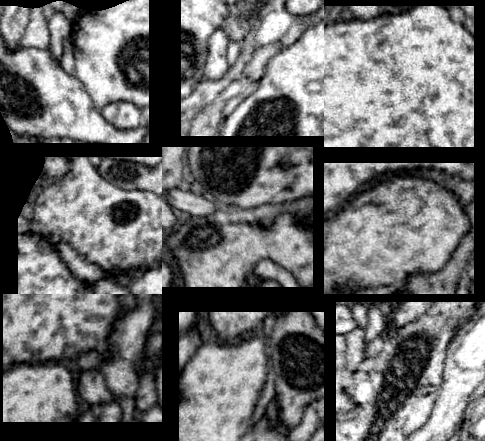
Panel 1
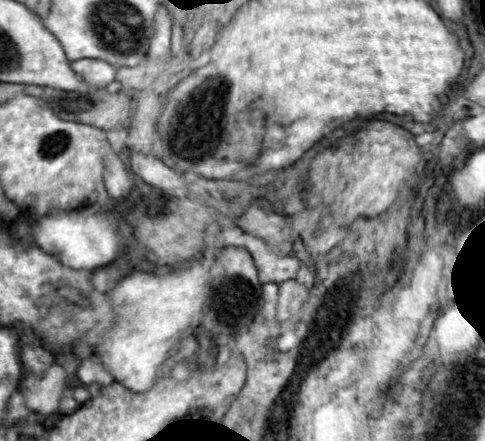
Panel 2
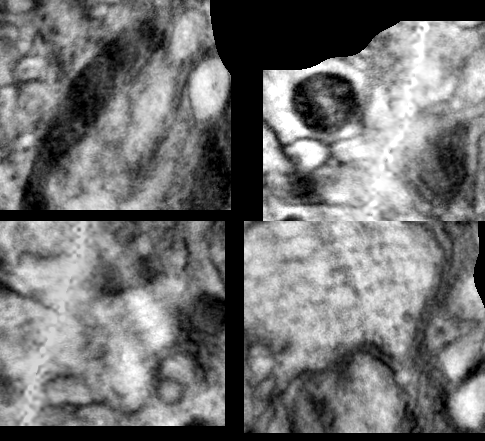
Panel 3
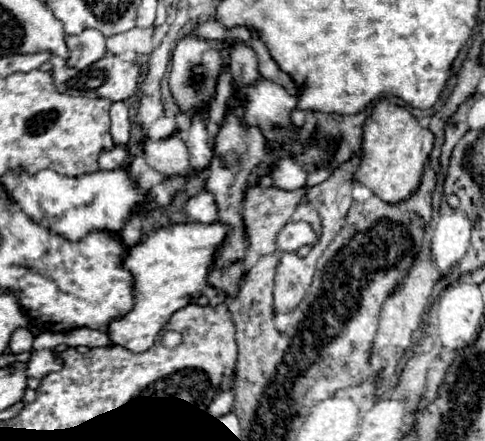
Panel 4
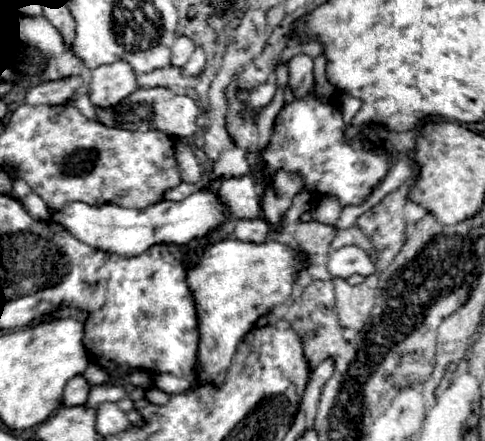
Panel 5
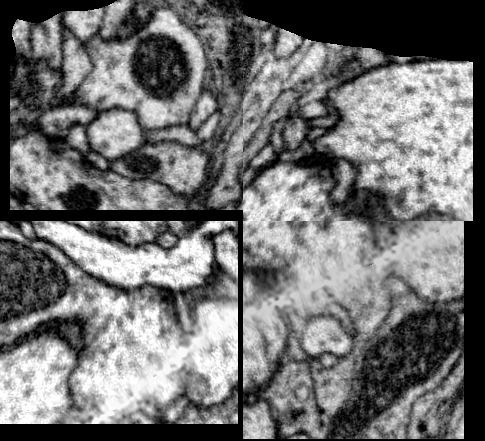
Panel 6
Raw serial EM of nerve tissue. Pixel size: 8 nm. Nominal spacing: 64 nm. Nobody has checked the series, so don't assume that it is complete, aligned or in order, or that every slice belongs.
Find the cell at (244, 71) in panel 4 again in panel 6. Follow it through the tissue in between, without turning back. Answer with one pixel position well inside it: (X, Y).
(294, 133)

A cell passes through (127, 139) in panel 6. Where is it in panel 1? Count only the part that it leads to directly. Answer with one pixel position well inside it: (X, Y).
(123, 115)

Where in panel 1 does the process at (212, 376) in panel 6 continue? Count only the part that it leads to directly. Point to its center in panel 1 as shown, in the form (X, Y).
(219, 391)

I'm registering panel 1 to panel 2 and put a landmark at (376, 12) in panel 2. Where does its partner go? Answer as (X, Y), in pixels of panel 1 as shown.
(417, 43)

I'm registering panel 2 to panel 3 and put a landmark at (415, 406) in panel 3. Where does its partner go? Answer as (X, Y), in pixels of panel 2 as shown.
(436, 163)

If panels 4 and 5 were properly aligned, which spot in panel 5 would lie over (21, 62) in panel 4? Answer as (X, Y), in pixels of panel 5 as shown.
(49, 94)

